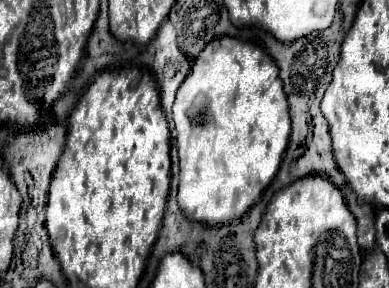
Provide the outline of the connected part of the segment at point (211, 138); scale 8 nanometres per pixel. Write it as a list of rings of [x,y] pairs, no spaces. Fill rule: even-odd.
[[[216,37],[192,63],[184,85],[180,85],[176,93],[172,115],[180,157],[180,211],[184,211],[190,221],[200,221],[204,225],[228,225],[246,217],[250,207],[278,173],[282,155],[288,147],[290,113],[282,81],[278,79],[278,67],[252,43],[236,37]]]

